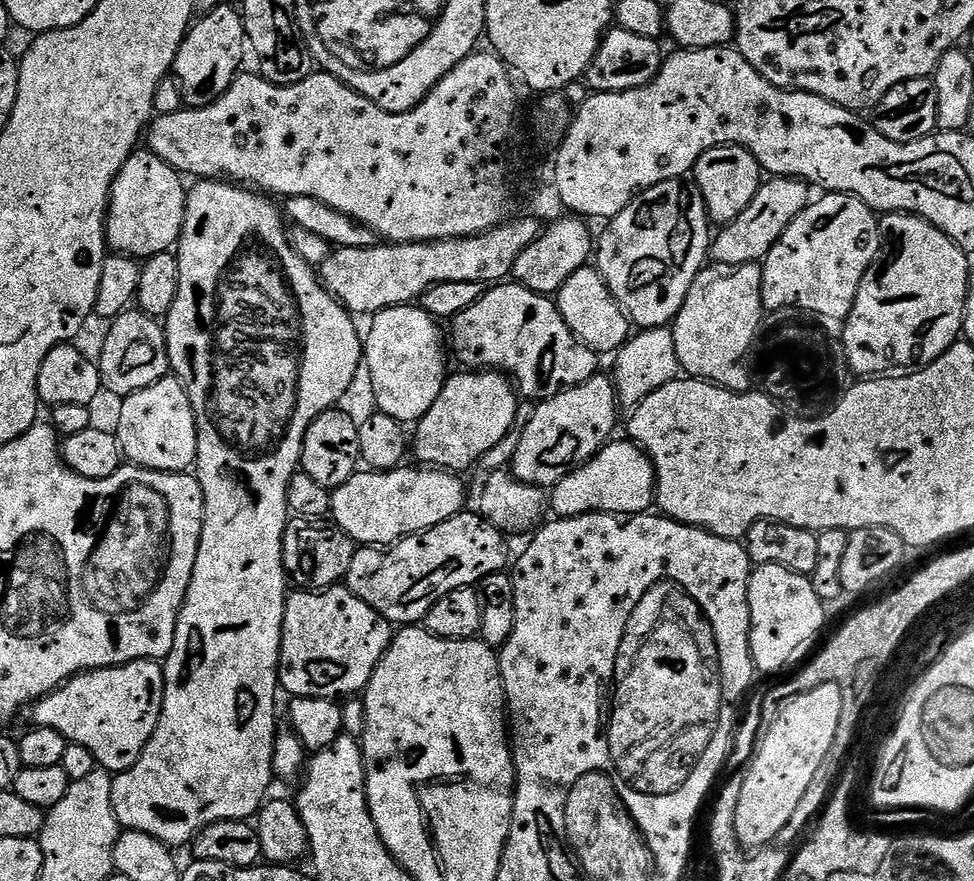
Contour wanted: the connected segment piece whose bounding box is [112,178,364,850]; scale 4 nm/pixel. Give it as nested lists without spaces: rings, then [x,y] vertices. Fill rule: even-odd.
[[[204,178],[197,184],[200,185],[188,192],[184,225],[174,249],[178,258],[178,298],[174,298],[174,306],[170,306],[167,316],[163,317],[162,327],[168,347],[168,367],[171,375],[184,385],[196,419],[194,475],[200,481],[204,495],[204,525],[202,538],[198,542],[194,574],[190,578],[190,586],[174,634],[174,646],[162,664],[164,701],[160,721],[150,742],[146,742],[146,750],[142,750],[142,758],[138,758],[138,762],[134,762],[130,770],[117,772],[112,777],[112,805],[121,829],[150,834],[173,850],[180,850],[183,844],[184,847],[191,845],[208,824],[223,820],[251,821],[269,799],[268,787],[274,781],[272,759],[278,731],[276,692],[278,693],[284,604],[290,592],[290,581],[285,575],[283,562],[283,534],[290,519],[288,487],[292,476],[300,468],[306,430],[310,430],[314,418],[341,403],[339,400],[347,394],[356,375],[359,372],[361,375],[364,358],[362,336],[361,333],[356,333],[357,321],[348,309],[326,291],[320,283],[317,269],[298,256],[292,245],[289,229],[284,229],[286,220],[281,209],[277,205],[276,209],[267,195],[248,186],[237,186],[220,178]]]

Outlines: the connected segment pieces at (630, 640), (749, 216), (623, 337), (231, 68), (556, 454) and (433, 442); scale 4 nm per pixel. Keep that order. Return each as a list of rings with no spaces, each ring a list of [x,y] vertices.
[[[674,584],[654,588],[646,598],[644,592],[630,610],[630,624],[618,662],[618,700],[616,712],[602,714],[602,726],[612,726],[612,746],[622,784],[632,792],[666,792],[680,782],[688,782],[698,770],[704,756],[722,726],[722,706],[728,696],[722,694],[720,682],[722,652],[716,636],[716,626],[702,602],[688,590]]]
[[[777,176],[768,178],[761,183],[758,194],[754,194],[754,202],[734,218],[734,222],[723,225],[720,232],[715,233],[710,244],[710,256],[717,265],[739,266],[742,264],[755,264],[763,261],[770,254],[770,250],[782,238],[786,226],[798,218],[810,203],[809,185],[802,180],[793,180],[790,176]]]
[[[585,266],[570,274],[566,282],[554,296],[556,307],[560,309],[566,326],[591,352],[615,354],[630,339],[630,321],[624,307],[614,298],[595,267]]]
[[[221,2],[218,10],[203,13],[184,35],[176,59],[174,75],[178,82],[182,82],[184,107],[210,106],[215,100],[222,98],[222,94],[230,90],[230,86],[241,71],[240,63],[244,60],[244,48],[246,52],[244,17],[237,9],[235,12],[228,2]]]
[[[597,374],[578,386],[559,392],[557,396],[551,396],[549,400],[541,400],[532,409],[530,422],[522,430],[522,434],[516,437],[516,451],[510,461],[510,472],[522,483],[532,484],[543,490],[551,489],[560,480],[580,468],[588,460],[593,459],[613,439],[612,431],[616,428],[616,385],[611,375]]]
[[[460,370],[457,376],[449,375],[445,379],[444,385],[442,386],[442,394],[438,394],[438,402],[434,402],[434,406],[430,406],[430,410],[419,422],[415,425],[414,431],[416,431],[416,456],[421,465],[424,466],[435,466],[441,470],[447,470],[453,474],[464,474],[471,464],[476,464],[480,459],[483,458],[487,452],[495,453],[499,449],[500,445],[503,444],[504,439],[511,433],[512,427],[514,426],[514,418],[516,417],[516,405],[518,403],[518,392],[514,387],[513,381],[509,379],[505,373],[499,370]]]

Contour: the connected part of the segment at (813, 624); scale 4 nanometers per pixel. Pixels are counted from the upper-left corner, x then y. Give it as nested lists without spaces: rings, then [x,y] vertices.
[[[761,564],[753,567],[748,583],[748,601],[752,619],[750,650],[757,673],[795,669],[813,655],[816,639],[824,628],[826,601],[818,598],[818,590],[814,590],[809,577],[786,570],[786,566]]]

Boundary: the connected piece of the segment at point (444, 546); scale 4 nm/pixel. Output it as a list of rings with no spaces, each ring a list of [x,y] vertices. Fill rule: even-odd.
[[[465,510],[430,530],[397,540],[391,546],[357,547],[346,586],[394,626],[416,626],[438,598],[455,588],[479,585],[490,574],[505,571],[510,564],[506,541],[505,534],[484,517]]]

